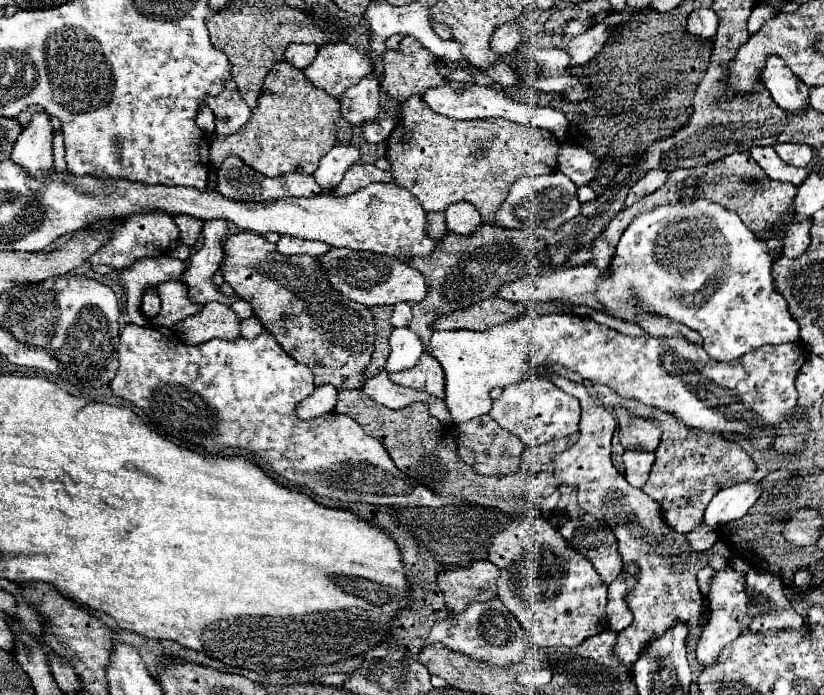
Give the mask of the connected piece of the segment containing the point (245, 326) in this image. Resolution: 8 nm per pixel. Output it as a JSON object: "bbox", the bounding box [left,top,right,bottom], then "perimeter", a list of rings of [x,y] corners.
{"bbox":[241,316,263,338],"perimeter":[[[251,316],[247,320],[241,320],[241,336],[243,338],[255,338],[261,332],[263,332],[263,324],[255,316]]]}

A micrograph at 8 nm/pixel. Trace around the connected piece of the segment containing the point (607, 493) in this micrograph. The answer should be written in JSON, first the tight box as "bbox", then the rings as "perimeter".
{"bbox":[551,374,731,672],"perimeter":[[[557,374],[551,376],[551,380],[567,394],[577,396],[583,408],[579,440],[571,448],[553,456],[553,476],[559,484],[577,488],[577,502],[585,514],[605,520],[613,528],[623,570],[637,564],[637,582],[625,596],[627,606],[633,612],[633,622],[627,630],[617,634],[617,642],[613,646],[613,658],[617,658],[631,672],[635,658],[643,654],[643,646],[647,646],[651,638],[667,632],[667,628],[671,628],[675,622],[683,622],[687,626],[687,642],[701,632],[707,614],[705,598],[697,586],[697,572],[709,564],[711,556],[727,558],[731,552],[727,544],[715,542],[703,554],[695,554],[695,550],[691,550],[687,544],[687,536],[667,524],[659,502],[643,494],[641,488],[633,488],[627,478],[615,470],[611,462],[611,438],[617,428],[613,414],[595,404],[585,386],[577,386]]]}

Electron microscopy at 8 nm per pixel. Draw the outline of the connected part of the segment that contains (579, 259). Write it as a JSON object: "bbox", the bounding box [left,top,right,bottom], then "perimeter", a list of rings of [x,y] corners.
{"bbox":[569,246,593,266],"perimeter":[[[585,246],[585,248],[581,248],[581,250],[577,250],[577,252],[573,252],[573,254],[571,254],[569,264],[571,264],[571,266],[581,266],[581,264],[589,262],[591,258],[593,258],[593,256],[591,256],[591,248],[589,248],[589,246]]]}

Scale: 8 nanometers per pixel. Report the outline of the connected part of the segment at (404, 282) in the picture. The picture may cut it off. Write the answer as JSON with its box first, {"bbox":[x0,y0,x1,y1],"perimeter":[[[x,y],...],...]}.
{"bbox":[319,248,427,308],"perimeter":[[[331,248],[319,258],[319,266],[325,272],[325,278],[329,280],[333,290],[369,308],[385,304],[393,306],[399,302],[421,302],[427,294],[427,284],[423,276],[409,264],[403,264],[401,260],[387,254],[361,252],[351,248]]]}

